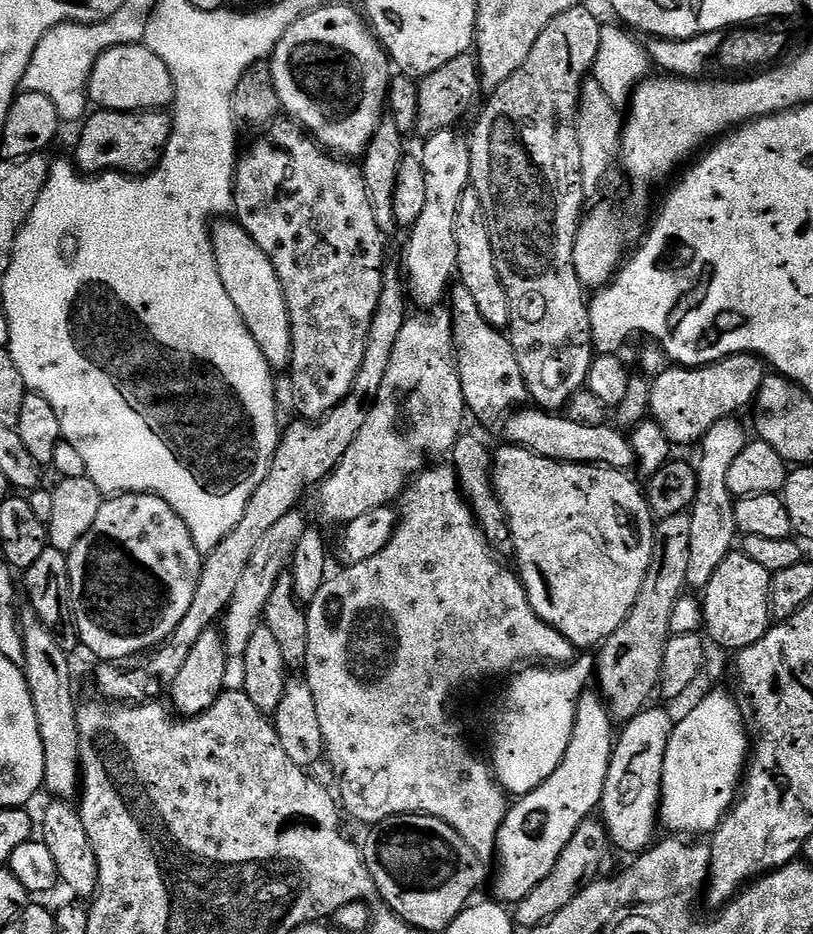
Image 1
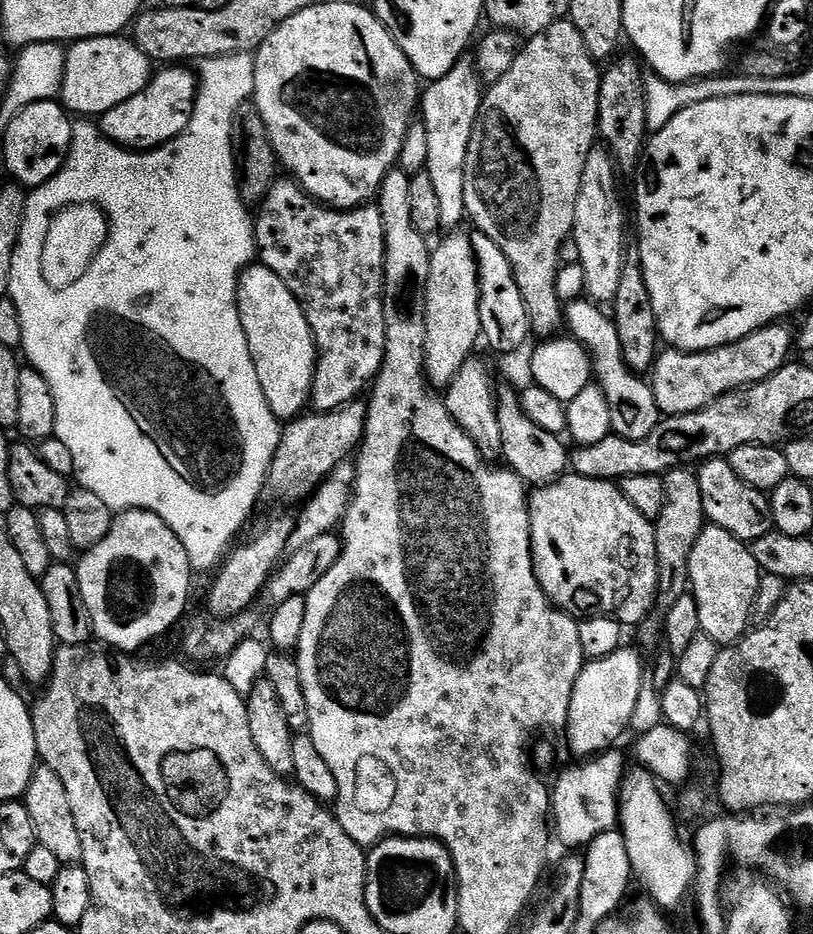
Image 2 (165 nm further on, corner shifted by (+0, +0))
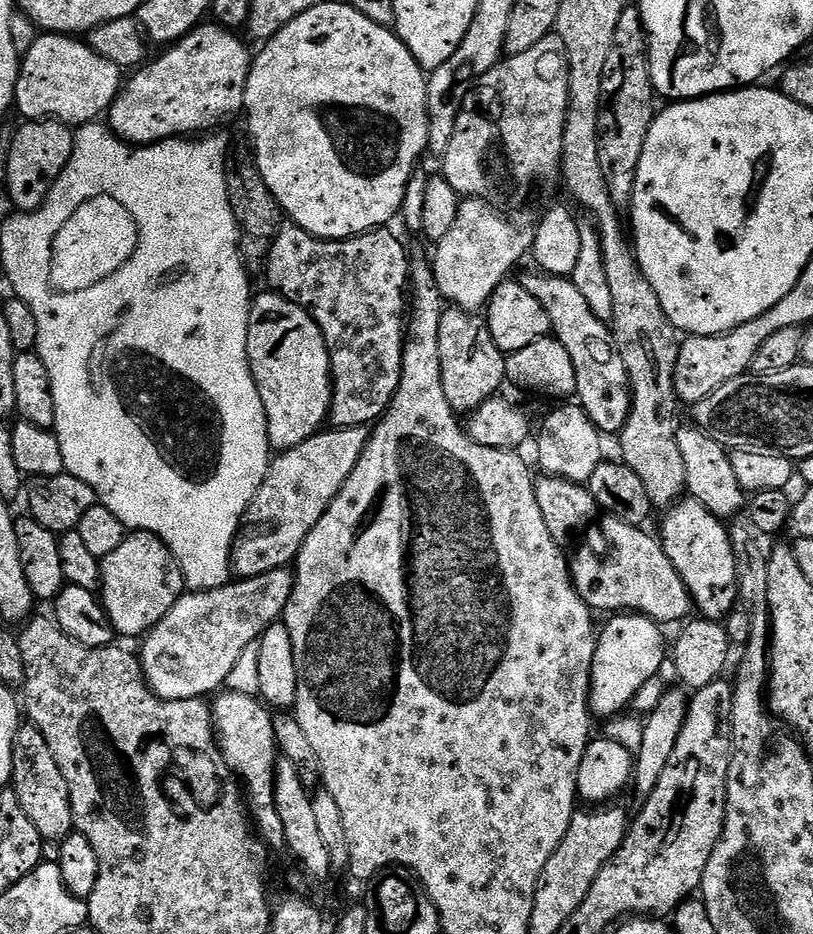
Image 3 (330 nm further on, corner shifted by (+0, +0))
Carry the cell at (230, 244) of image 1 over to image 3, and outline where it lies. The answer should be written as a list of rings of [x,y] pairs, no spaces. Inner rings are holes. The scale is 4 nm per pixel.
[[[265,290],[252,301],[246,346],[248,365],[258,386],[262,406],[266,410],[269,445],[276,450],[293,448],[306,442],[306,438],[310,438],[315,432],[321,431],[328,419],[328,408],[332,405],[332,363],[326,342],[312,315],[284,296]]]

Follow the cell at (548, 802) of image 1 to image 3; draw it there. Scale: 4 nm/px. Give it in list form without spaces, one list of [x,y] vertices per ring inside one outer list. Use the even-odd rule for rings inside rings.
[[[616,614],[609,620],[612,621],[605,628],[601,627],[598,632],[598,643],[592,663],[592,684],[588,687],[588,703],[591,711],[597,717],[604,716],[603,718],[620,716],[631,705],[638,690],[642,690],[642,686],[650,682],[650,678],[660,676],[662,672],[660,667],[666,664],[666,644],[664,648],[664,636],[660,633],[663,631],[656,621],[639,614]]]

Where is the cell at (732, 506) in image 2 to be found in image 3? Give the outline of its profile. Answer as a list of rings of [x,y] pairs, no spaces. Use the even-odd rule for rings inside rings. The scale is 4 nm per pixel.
[[[695,426],[681,427],[677,431],[676,437],[678,438],[678,451],[682,454],[682,463],[686,465],[687,495],[702,506],[706,506],[706,510],[710,510],[725,522],[731,521],[731,516],[736,516],[739,512],[741,515],[746,508],[746,493],[744,487],[738,482],[738,478],[734,478],[734,466],[729,449],[723,448],[718,442],[714,442],[714,438],[710,438],[701,428]]]

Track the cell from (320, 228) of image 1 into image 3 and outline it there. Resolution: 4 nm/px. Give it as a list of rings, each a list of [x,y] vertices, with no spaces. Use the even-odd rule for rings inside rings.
[[[291,222],[281,223],[266,261],[271,291],[306,310],[314,318],[328,347],[332,363],[332,405],[327,423],[333,428],[375,425],[390,406],[402,378],[404,329],[410,307],[410,255],[387,227],[352,236],[348,240],[323,240]]]

